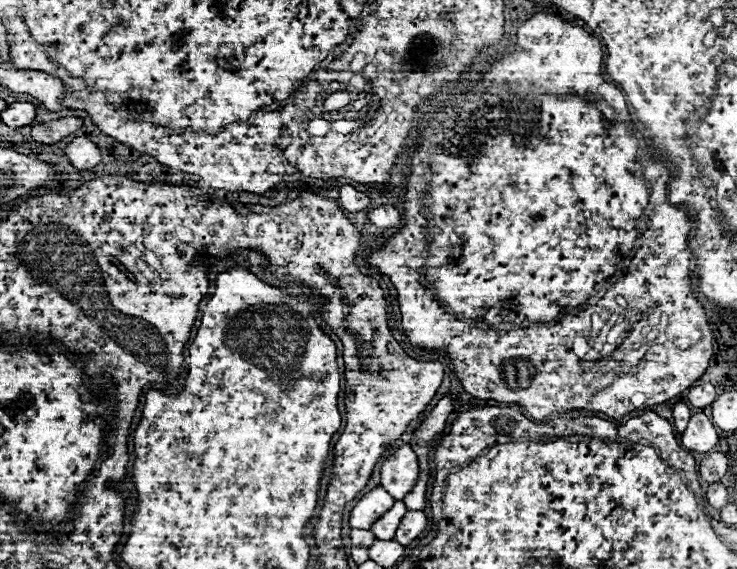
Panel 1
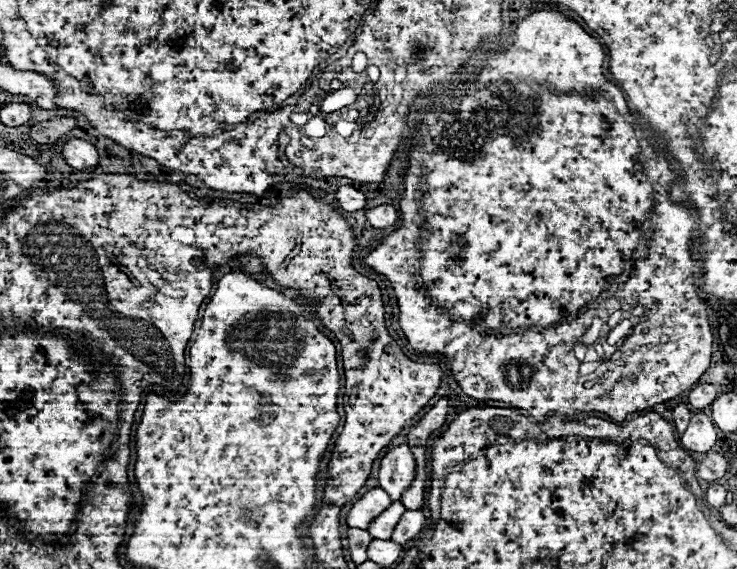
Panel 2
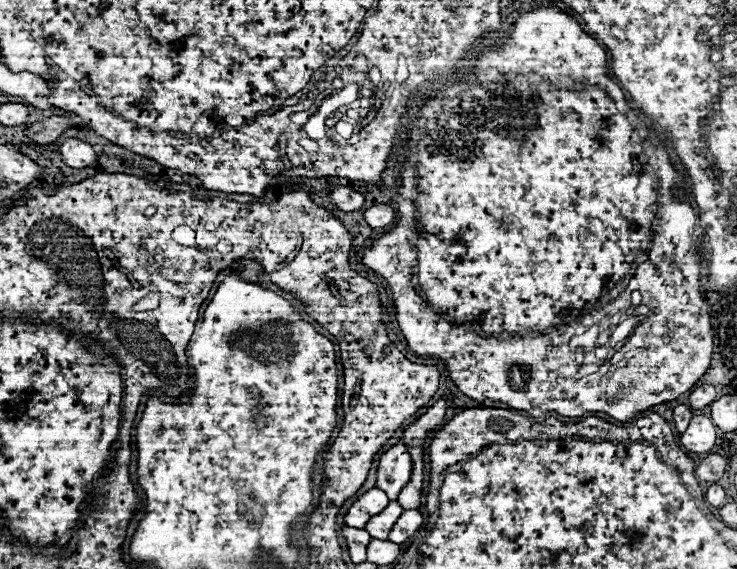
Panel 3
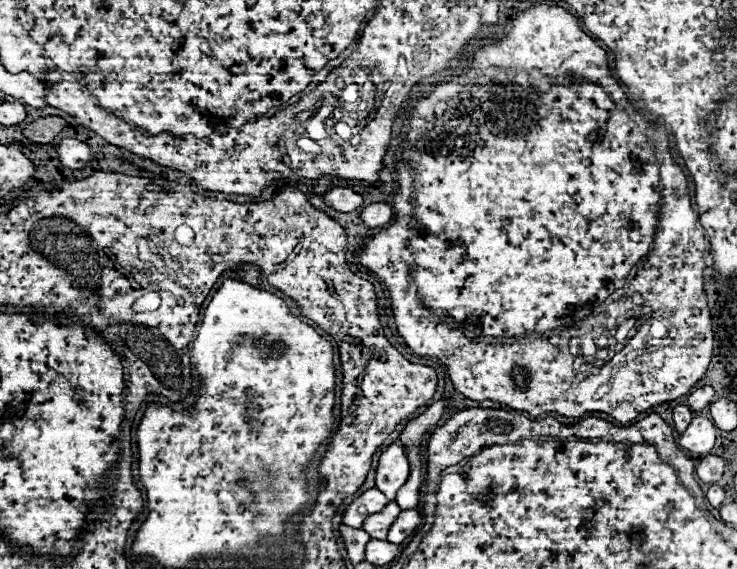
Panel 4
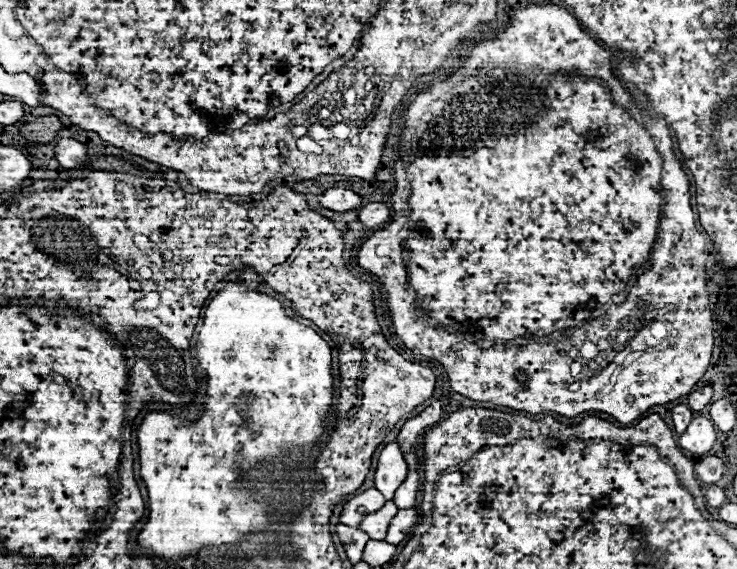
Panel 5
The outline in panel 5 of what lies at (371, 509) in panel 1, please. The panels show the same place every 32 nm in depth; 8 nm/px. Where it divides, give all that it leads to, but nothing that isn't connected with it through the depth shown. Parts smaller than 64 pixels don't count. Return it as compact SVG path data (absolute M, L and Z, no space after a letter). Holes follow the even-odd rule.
M370 488L366 492L354 496L344 506L344 510L340 514L340 522L346 524L346 526L352 526L352 528L358 528L360 522L364 520L364 516L368 516L372 512L378 512L384 504L386 504L386 498L376 488Z

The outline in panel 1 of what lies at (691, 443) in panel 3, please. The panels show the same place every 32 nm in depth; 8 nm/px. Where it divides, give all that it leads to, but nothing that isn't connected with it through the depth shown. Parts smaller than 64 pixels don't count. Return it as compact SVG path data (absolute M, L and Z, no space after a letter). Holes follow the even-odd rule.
M694 414L682 434L682 446L694 452L710 452L718 444L718 432L706 414Z

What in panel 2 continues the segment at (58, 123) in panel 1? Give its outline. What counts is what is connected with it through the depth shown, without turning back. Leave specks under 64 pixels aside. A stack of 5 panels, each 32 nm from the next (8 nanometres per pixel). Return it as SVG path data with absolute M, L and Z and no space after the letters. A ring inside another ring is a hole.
M54 118L54 120L34 124L30 128L30 138L34 138L40 144L54 144L74 128L78 128L76 118Z

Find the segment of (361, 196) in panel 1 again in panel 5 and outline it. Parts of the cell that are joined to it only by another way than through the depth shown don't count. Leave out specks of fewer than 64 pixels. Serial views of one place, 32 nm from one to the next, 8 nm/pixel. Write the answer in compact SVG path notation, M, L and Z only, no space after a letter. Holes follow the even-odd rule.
M330 188L318 198L324 208L330 208L334 212L348 212L348 210L356 210L362 206L362 198L348 188Z

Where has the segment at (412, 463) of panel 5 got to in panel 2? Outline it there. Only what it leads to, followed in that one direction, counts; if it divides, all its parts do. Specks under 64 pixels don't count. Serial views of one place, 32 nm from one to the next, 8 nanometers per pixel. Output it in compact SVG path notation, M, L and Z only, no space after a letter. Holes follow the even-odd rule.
M414 480L410 490L406 490L402 494L402 504L408 508L408 510L422 510L424 508L424 484L426 480Z

